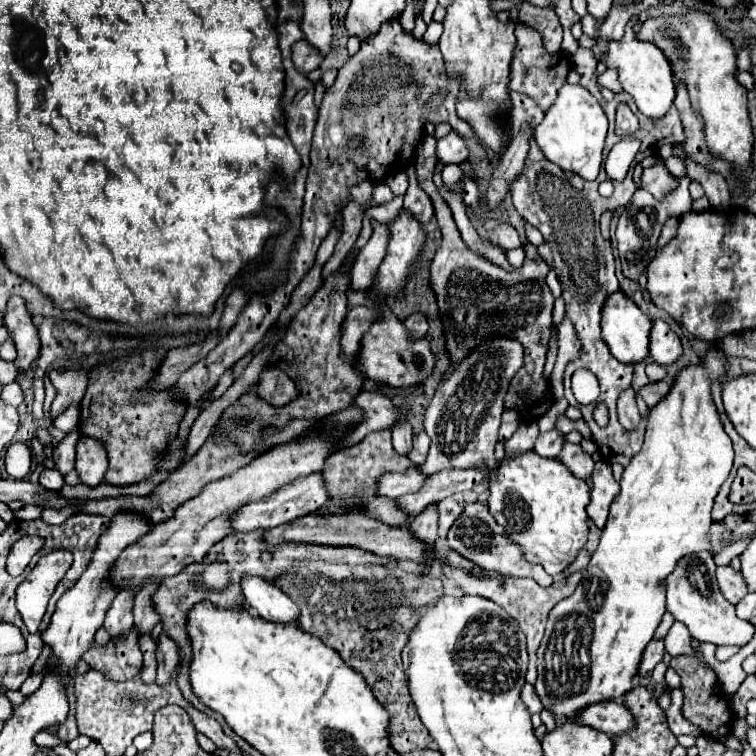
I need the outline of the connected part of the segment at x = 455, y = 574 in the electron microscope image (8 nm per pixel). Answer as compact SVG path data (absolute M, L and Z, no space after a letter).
M441 564L441 572L445 578L455 580L461 590L465 594L479 594L483 598L489 598L493 602L497 602L499 606L503 606L511 618L515 618L519 622L519 628L525 632L527 636L527 652L529 652L529 670L527 670L527 682L535 684L537 682L537 648L541 644L543 638L543 630L545 630L545 622L547 622L547 614L549 610L563 598L571 596L575 586L579 584L579 580L583 578L581 572L573 572L567 578L557 578L557 582L549 588L541 588L535 580L531 578L519 578L519 576L503 576L503 574L491 574L487 572L487 578L475 578L475 574L465 574L465 570L455 570L453 566L443 566Z

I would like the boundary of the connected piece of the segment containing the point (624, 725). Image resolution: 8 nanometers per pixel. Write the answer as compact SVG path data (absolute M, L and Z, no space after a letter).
M619 700L595 702L595 706L587 706L583 714L575 714L575 720L595 730L607 732L609 736L617 736L633 728L633 716Z

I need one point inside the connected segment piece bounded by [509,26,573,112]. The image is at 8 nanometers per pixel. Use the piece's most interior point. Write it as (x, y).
(534, 72)

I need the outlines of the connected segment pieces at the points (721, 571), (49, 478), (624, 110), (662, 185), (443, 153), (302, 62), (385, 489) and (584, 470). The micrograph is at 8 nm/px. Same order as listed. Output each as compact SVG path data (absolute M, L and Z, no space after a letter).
M731 566L717 568L717 582L721 586L723 596L731 604L737 604L747 594L747 582L743 582L743 574L739 570L733 570Z
M45 468L45 470L41 472L41 476L39 476L39 484L45 486L45 488L49 488L49 490L61 490L63 482L65 482L65 480L63 480L63 476L61 476L57 470Z
M619 104L619 108L617 108L617 128L615 128L615 132L623 136L623 134L633 134L633 132L637 132L637 128L639 128L637 116L629 110L629 106Z
M655 164L653 168L645 168L641 172L641 188L651 192L655 198L665 196L669 190L675 190L677 180L667 172L663 164Z
M451 130L445 138L437 140L437 158L443 164L459 164L469 156L469 148L461 134Z
M299 40L293 44L293 62L299 72L309 74L311 70L319 68L323 54L319 54L319 50L315 50L315 46L311 46L307 40Z
M409 466L405 472L389 472L379 478L379 488L377 494L389 496L389 498L399 498L411 492L417 492L423 488L423 482L427 482L427 474L419 470L419 466Z
M567 442L567 444L563 446L563 450L561 450L561 454L559 454L559 460L561 460L575 476L579 476L579 478L583 478L583 480L591 476L593 466L595 466L593 458L581 448L581 444L571 444L571 442Z

